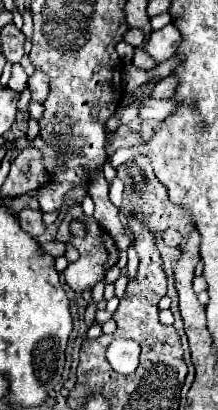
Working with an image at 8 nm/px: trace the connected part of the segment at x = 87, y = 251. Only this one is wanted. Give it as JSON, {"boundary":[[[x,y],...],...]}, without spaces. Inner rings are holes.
{"boundary":[[[73,204],[73,206],[67,208],[67,212],[65,212],[65,216],[63,216],[63,222],[61,222],[59,230],[57,230],[57,240],[59,240],[59,242],[65,242],[65,240],[73,242],[73,246],[75,246],[77,252],[79,252],[79,260],[69,262],[67,268],[65,268],[65,272],[63,272],[63,278],[65,278],[67,286],[69,286],[73,292],[79,292],[79,294],[85,292],[85,290],[91,290],[97,282],[101,282],[103,276],[107,274],[107,270],[113,268],[119,260],[119,251],[112,237],[107,236],[107,234],[103,232],[103,228],[97,224],[97,220],[95,220],[93,216],[85,216],[85,214],[83,214],[81,204]],[[73,218],[81,220],[81,222],[87,226],[87,236],[85,236],[85,238],[71,238],[71,234],[69,234],[69,222],[71,222]]]}

